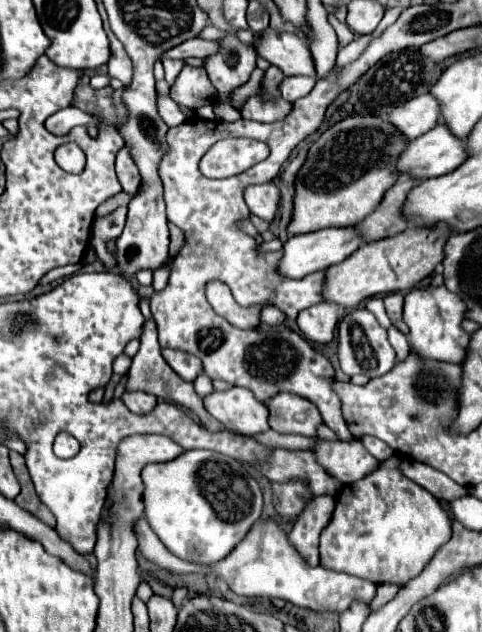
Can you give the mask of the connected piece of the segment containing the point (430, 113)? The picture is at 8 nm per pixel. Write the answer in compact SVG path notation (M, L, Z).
M423 94L397 106L397 110L391 110L387 118L393 126L397 126L397 130L401 130L401 134L405 134L405 140L409 142L437 124L439 104L431 94Z

